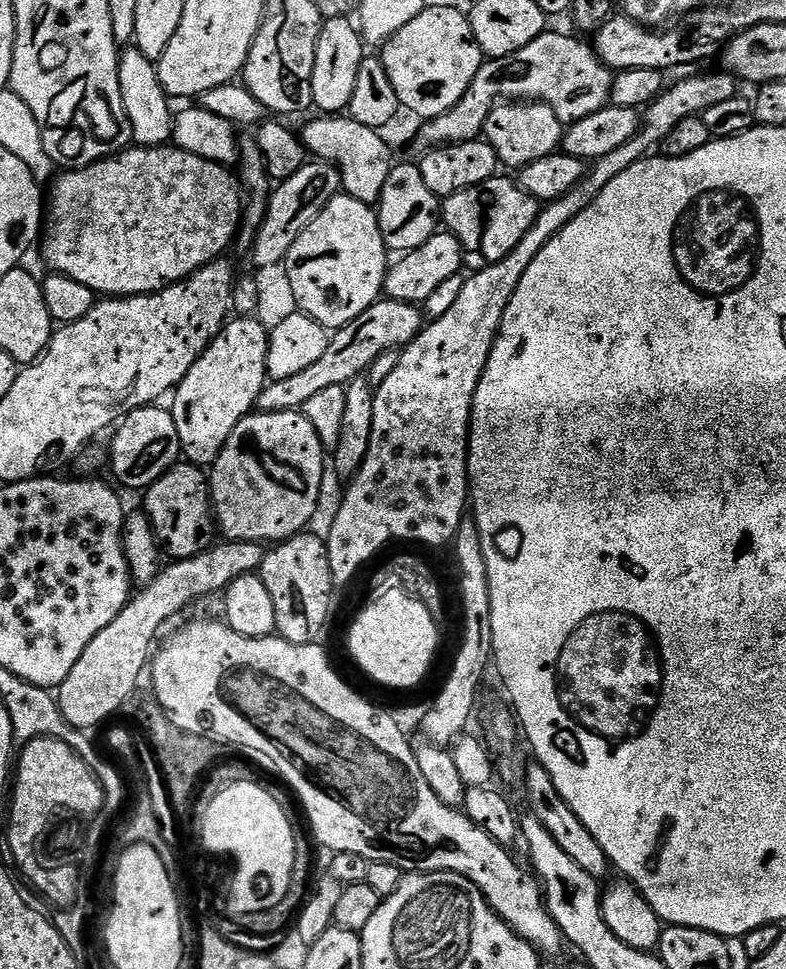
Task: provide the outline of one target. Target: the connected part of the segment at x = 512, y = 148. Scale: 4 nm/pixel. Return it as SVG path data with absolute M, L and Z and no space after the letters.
M501 102L484 123L483 139L494 149L501 165L519 170L538 158L551 156L563 145L566 125L542 102Z

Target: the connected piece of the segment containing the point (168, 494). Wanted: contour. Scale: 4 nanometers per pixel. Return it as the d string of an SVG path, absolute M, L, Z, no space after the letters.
M177 462L162 478L155 480L143 496L142 508L152 523L157 545L167 555L169 552L173 561L194 558L212 547L218 536L218 525L212 510L210 480L203 467Z

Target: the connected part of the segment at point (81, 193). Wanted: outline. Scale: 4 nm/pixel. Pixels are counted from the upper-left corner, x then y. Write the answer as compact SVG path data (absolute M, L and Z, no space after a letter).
M129 146L115 156L106 156L103 160L94 162L85 168L73 168L65 171L64 176L55 177L56 185L52 193L46 196L46 223L42 228L42 244L44 242L44 260L49 264L53 273L74 278L74 282L82 282L92 292L103 294L108 298L118 296L149 296L152 292L161 292L172 284L187 280L198 269L206 267L213 260L223 257L228 247L233 247L237 239L237 228L241 222L242 188L237 177L232 176L223 164L215 164L206 158L198 158L198 154L190 154L175 146L159 148L141 148Z

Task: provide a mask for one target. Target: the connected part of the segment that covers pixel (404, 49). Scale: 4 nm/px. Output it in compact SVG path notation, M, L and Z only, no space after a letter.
M425 7L424 12L418 14L412 22L408 22L397 33L382 45L382 59L386 66L386 74L390 74L390 82L394 82L394 90L400 99L401 109L420 116L421 121L433 120L446 114L470 90L470 82L478 74L478 70L486 63L484 51L472 33L472 22L456 8Z

